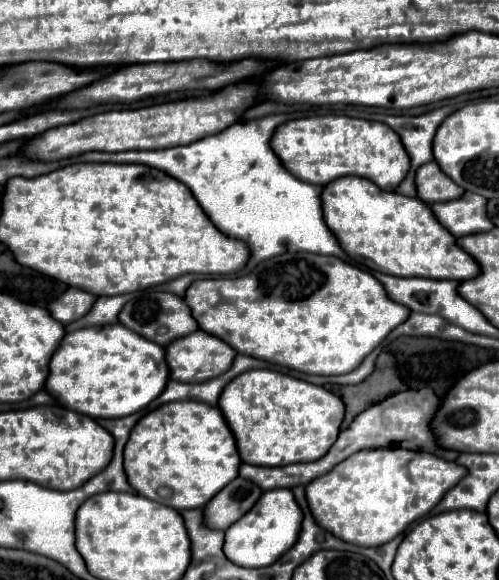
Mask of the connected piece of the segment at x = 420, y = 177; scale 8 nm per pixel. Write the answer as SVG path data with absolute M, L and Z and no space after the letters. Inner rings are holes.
M435 162L419 166L415 174L415 186L417 186L417 198L427 204L455 200L463 194L461 186L455 186L455 182L451 182L445 174L441 174L441 168Z

